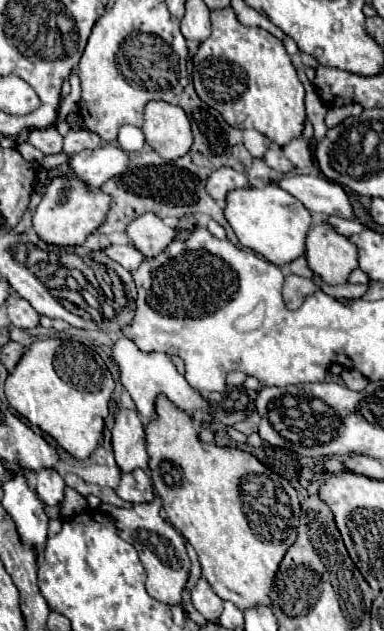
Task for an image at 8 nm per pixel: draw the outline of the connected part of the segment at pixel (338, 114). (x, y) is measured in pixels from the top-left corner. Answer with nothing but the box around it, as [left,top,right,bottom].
[326,104,362,128]

